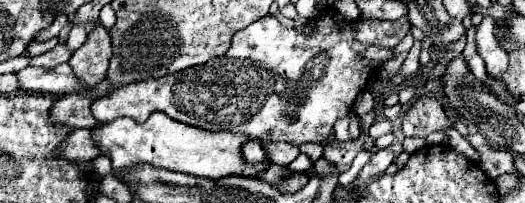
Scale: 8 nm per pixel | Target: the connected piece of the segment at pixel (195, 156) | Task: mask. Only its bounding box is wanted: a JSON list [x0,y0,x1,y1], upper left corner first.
[92,112,270,180]

